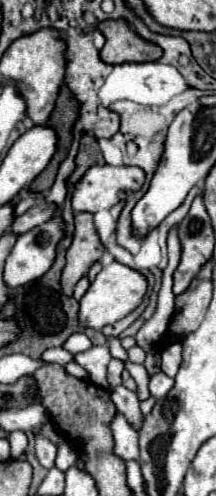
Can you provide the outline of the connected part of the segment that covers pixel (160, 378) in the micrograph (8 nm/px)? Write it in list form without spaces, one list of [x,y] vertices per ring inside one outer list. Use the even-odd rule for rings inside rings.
[[[162,371],[156,373],[152,379],[150,379],[150,395],[156,397],[156,399],[162,399],[170,389],[174,387],[174,379],[164,375]]]

